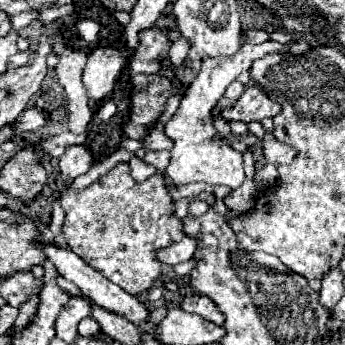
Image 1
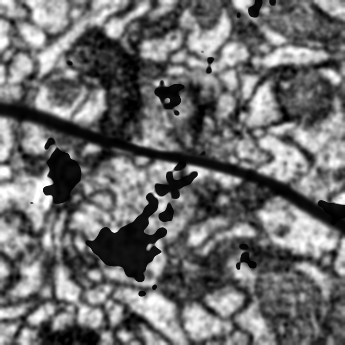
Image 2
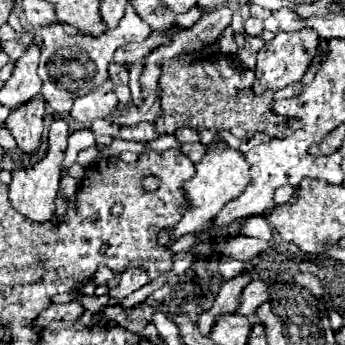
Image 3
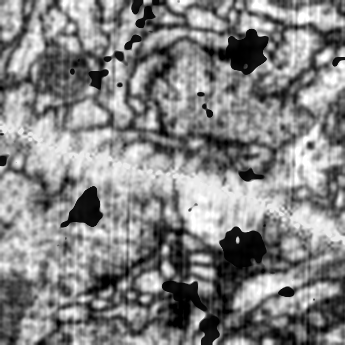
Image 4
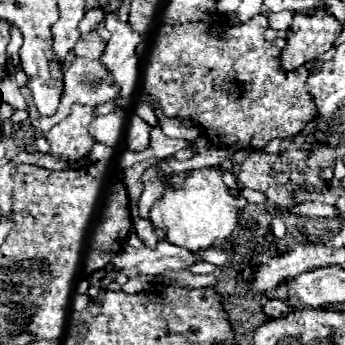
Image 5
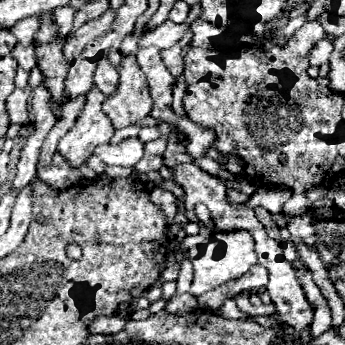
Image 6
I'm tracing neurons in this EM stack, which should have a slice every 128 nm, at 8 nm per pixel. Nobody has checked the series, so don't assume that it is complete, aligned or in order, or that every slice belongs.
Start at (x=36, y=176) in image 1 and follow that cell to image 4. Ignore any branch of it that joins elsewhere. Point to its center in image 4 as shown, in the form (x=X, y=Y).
(x=19, y=104)

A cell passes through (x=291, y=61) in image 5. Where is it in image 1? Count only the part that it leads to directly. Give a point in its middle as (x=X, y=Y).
(x=254, y=106)

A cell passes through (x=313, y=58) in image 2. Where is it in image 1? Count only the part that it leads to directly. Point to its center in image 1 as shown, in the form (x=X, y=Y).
(x=199, y=155)

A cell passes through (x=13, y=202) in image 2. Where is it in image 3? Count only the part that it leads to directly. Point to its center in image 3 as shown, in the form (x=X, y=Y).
(x=34, y=191)

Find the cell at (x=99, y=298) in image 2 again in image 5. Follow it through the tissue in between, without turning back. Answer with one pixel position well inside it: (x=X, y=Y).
(x=133, y=261)

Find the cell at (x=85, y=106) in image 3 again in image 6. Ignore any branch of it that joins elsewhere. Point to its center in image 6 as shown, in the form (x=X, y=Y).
(x=128, y=153)

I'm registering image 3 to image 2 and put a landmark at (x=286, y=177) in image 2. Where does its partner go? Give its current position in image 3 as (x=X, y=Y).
(x=295, y=145)

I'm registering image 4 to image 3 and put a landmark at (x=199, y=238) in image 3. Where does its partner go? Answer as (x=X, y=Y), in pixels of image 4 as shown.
(x=201, y=251)

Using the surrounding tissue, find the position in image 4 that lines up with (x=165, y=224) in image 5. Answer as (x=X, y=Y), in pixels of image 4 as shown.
(x=194, y=232)

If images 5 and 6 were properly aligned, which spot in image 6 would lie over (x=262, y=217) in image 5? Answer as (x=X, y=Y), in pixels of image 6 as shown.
(x=291, y=256)

